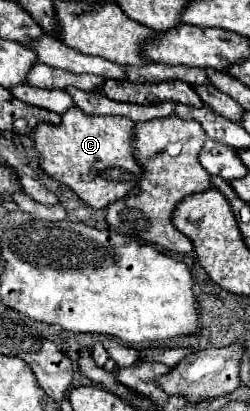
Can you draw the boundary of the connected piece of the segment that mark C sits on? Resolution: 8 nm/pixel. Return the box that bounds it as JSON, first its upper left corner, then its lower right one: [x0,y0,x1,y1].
[31,106,143,208]

